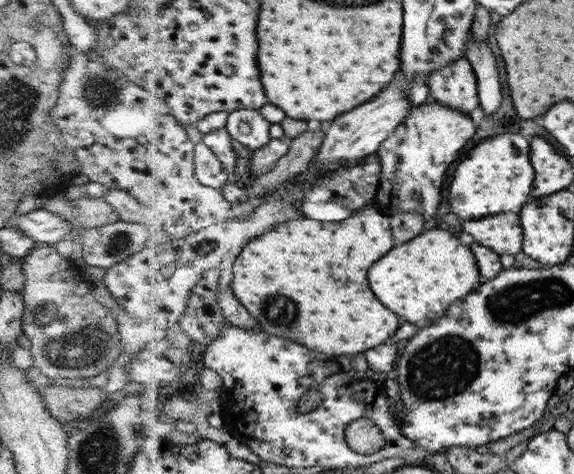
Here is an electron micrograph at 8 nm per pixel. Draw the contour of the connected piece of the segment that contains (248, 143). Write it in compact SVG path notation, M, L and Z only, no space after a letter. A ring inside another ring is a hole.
M242 109L229 113L227 127L231 136L246 147L257 151L268 147L272 142L272 121L268 120L261 109Z

